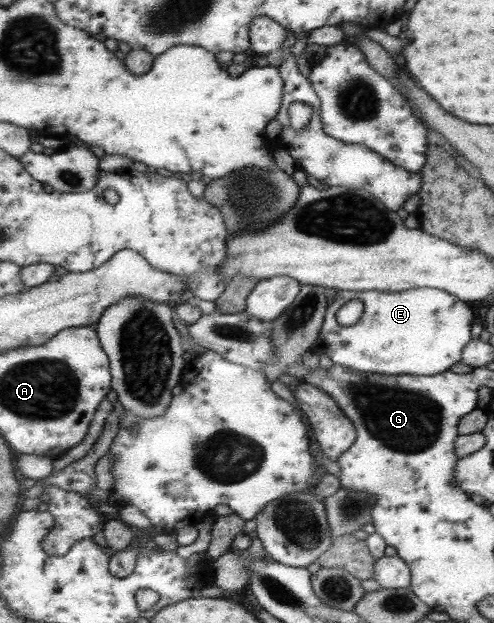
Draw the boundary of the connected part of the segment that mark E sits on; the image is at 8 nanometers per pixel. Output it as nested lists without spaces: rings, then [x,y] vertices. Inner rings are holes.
[[[432,287],[394,293],[339,290],[338,299],[327,306],[315,349],[330,357],[334,364],[344,366],[350,371],[370,371],[370,373],[388,373],[388,375],[400,375],[400,373],[437,375],[450,370],[452,365],[461,361],[462,350],[472,339],[470,329],[474,323],[474,315],[466,303],[446,291],[432,289]],[[352,299],[360,299],[364,303],[363,314],[358,323],[344,327],[336,321],[336,311]]]

